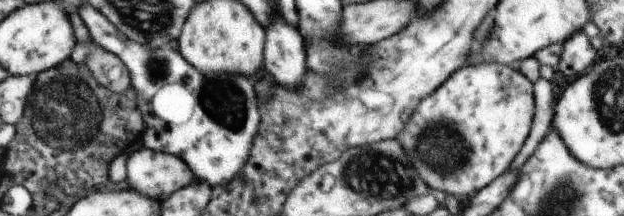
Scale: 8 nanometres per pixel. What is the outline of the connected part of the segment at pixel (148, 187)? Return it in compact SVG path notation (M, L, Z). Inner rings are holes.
M147 147L130 156L127 170L133 190L155 200L191 186L198 178L183 157Z

